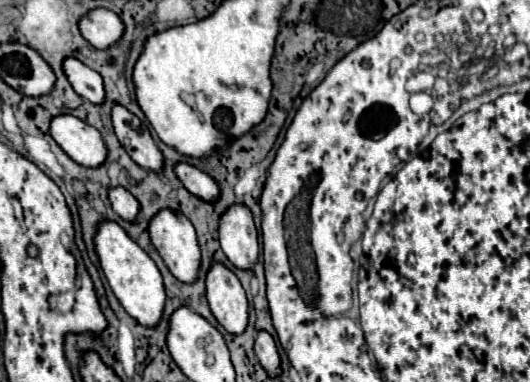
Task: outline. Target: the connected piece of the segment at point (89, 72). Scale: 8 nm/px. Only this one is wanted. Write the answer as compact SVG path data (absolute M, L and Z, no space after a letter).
M74 57L64 59L62 69L66 71L70 85L82 99L88 99L90 103L96 103L96 105L104 101L104 83L102 83L102 77L94 69L86 67Z

